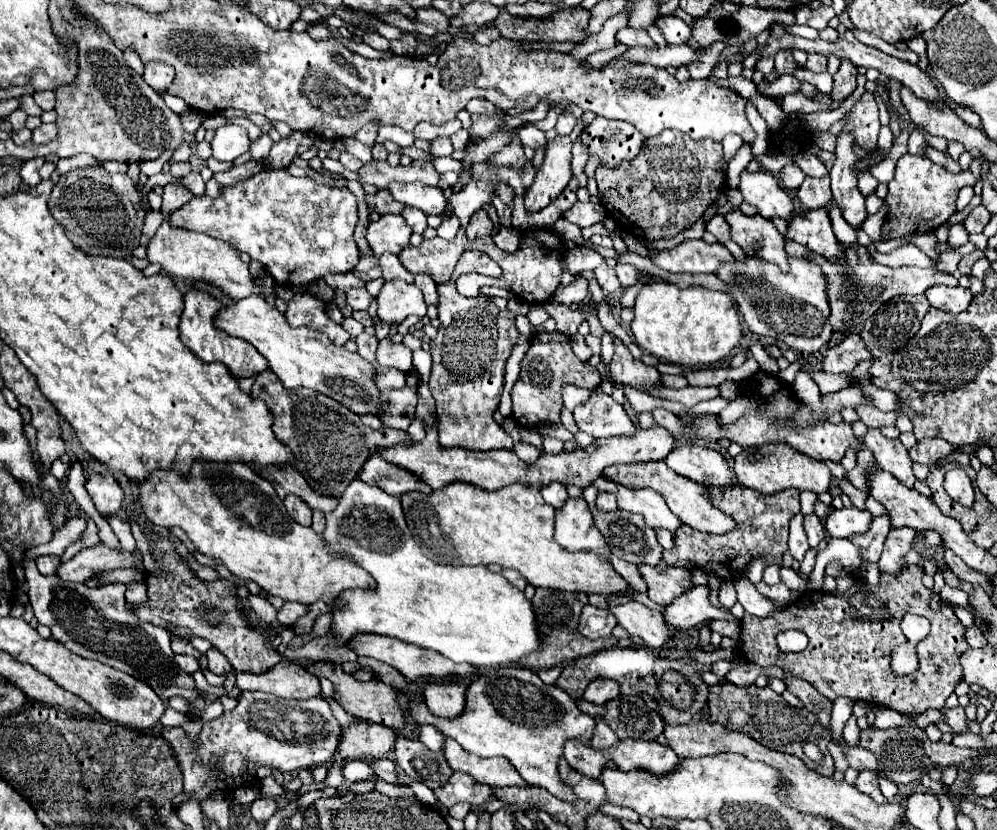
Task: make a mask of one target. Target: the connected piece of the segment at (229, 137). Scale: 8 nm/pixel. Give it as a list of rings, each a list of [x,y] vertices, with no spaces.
[[[220,126],[214,134],[214,140],[210,142],[212,156],[220,162],[234,162],[238,156],[242,156],[248,146],[250,138],[242,126]]]

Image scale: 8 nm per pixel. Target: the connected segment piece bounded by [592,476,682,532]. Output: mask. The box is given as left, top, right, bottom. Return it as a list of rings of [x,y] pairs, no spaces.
[[[604,476],[596,478],[592,486],[596,486],[598,490],[616,494],[618,508],[644,516],[648,528],[662,528],[662,530],[676,532],[682,526],[682,520],[678,520],[678,516],[670,512],[666,500],[656,490],[650,490],[650,488],[630,490],[612,480],[604,480]]]

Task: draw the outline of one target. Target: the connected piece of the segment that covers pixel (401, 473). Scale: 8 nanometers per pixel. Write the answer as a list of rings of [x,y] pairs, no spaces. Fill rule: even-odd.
[[[374,454],[368,458],[360,478],[368,484],[380,486],[384,492],[392,496],[404,496],[406,492],[414,492],[414,490],[432,492],[432,488],[424,484],[424,480],[420,480],[416,474],[412,474],[402,466],[388,464],[380,454],[378,456]]]

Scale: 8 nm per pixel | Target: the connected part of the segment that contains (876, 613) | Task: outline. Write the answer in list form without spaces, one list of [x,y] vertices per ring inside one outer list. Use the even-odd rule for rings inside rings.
[[[882,572],[880,582],[874,586],[870,586],[864,578],[856,578],[844,596],[806,590],[806,594],[800,594],[800,602],[788,604],[774,616],[758,618],[744,614],[744,644],[740,650],[750,662],[760,666],[776,664],[786,672],[804,678],[832,702],[838,696],[846,696],[854,702],[876,702],[898,712],[926,712],[928,708],[942,708],[946,698],[962,680],[960,656],[970,646],[964,638],[966,628],[960,624],[954,610],[944,600],[940,600],[942,610],[932,610],[930,598],[932,590],[922,584],[920,572],[904,572],[900,576]],[[906,612],[926,616],[932,630],[926,640],[916,644],[920,670],[910,676],[896,676],[890,666],[890,654],[896,646],[908,642],[900,630],[900,620]],[[782,630],[804,632],[810,638],[808,648],[792,654],[792,660],[788,660],[788,654],[780,654],[776,644],[776,634]]]

